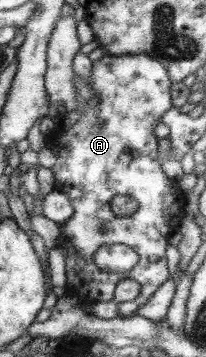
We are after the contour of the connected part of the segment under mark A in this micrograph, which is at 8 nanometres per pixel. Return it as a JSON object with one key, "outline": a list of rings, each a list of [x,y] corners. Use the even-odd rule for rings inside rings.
{"outline":[[[142,53],[124,54],[121,58],[105,55],[101,60],[93,62],[87,81],[83,77],[76,77],[75,74],[73,85],[76,89],[75,110],[80,113],[80,117],[69,129],[54,127],[52,132],[45,135],[45,146],[57,156],[56,164],[51,168],[54,184],[57,186],[56,189],[70,197],[74,209],[70,219],[59,223],[60,237],[55,249],[62,251],[66,261],[67,288],[72,295],[81,300],[82,304],[112,301],[120,281],[125,279],[136,281],[142,288],[140,295],[134,301],[118,303],[120,318],[135,316],[136,311],[148,303],[150,297],[168,279],[171,279],[171,274],[166,267],[166,247],[168,247],[170,235],[175,233],[174,229],[181,222],[182,207],[186,201],[184,193],[176,187],[176,183],[164,175],[164,169],[158,160],[158,139],[154,135],[154,127],[161,122],[162,115],[172,109],[172,95],[170,95],[172,80],[170,80],[168,69],[160,60]],[[94,95],[98,99],[98,104],[82,111],[86,101]],[[116,195],[127,195],[138,201],[139,207],[132,217],[118,217],[110,211],[110,201]],[[113,243],[128,245],[140,256],[140,261],[131,271],[124,274],[106,272],[94,263],[96,250]]]}

